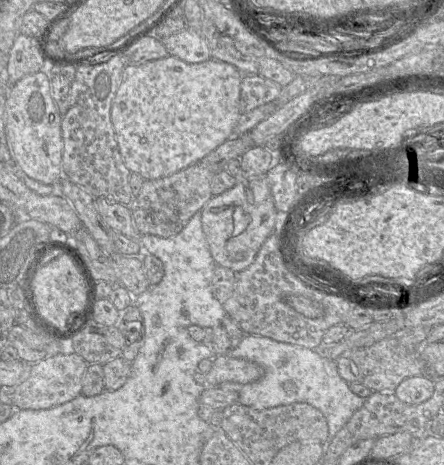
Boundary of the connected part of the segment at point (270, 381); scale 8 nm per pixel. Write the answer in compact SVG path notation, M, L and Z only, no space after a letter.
M244 335L238 345L226 355L255 362L263 368L264 374L259 380L247 384L223 382L218 386L220 389L236 392L239 404L256 410L292 403L307 403L318 409L325 417L328 425L328 442L365 402L365 399L354 394L349 388L349 383L340 377L336 362L320 356L314 349L263 336Z

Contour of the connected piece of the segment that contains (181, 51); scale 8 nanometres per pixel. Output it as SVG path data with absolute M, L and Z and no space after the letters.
M187 28L161 40L169 55L187 63L200 63L211 58L209 46L197 29Z

